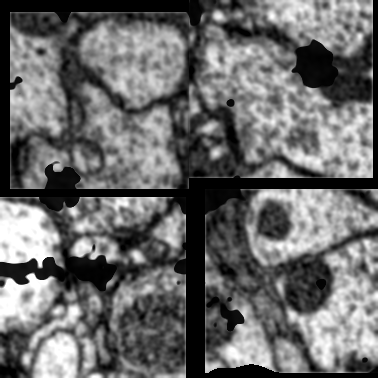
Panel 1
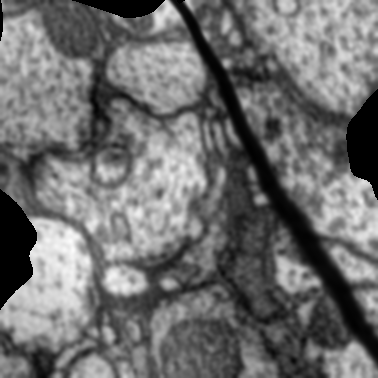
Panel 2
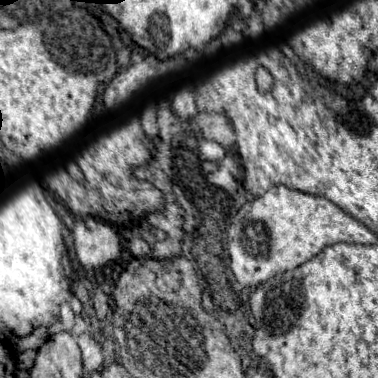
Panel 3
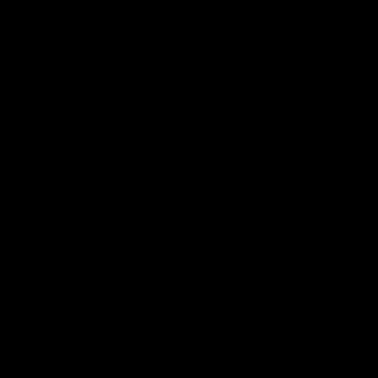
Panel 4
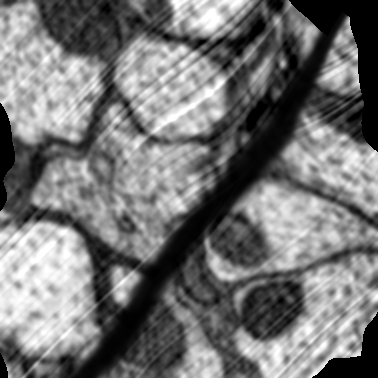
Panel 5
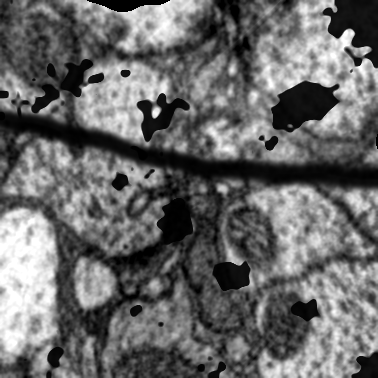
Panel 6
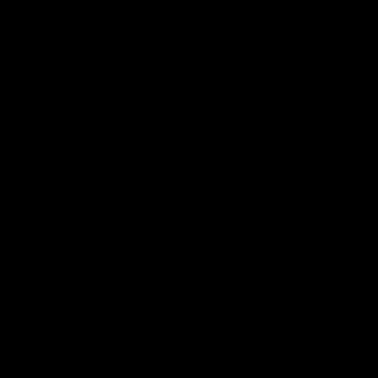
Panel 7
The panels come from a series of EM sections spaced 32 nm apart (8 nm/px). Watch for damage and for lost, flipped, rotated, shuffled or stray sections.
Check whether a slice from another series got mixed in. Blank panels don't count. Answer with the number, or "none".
none

